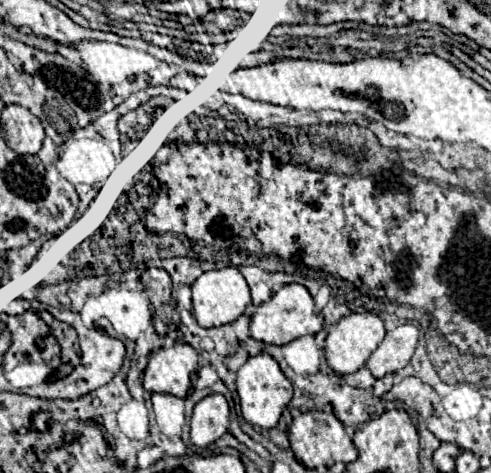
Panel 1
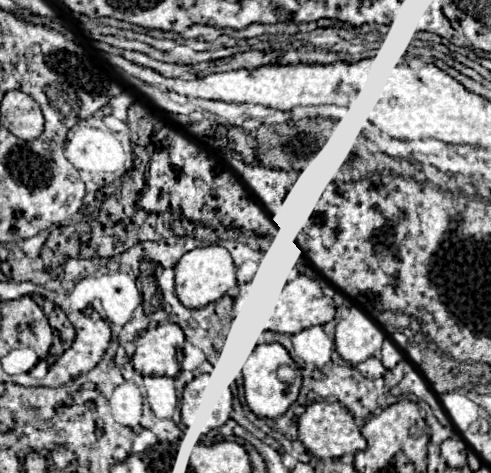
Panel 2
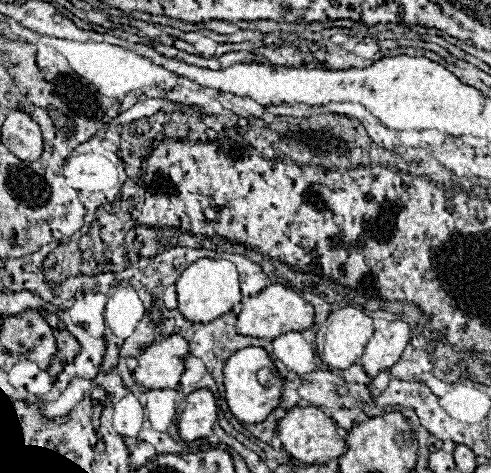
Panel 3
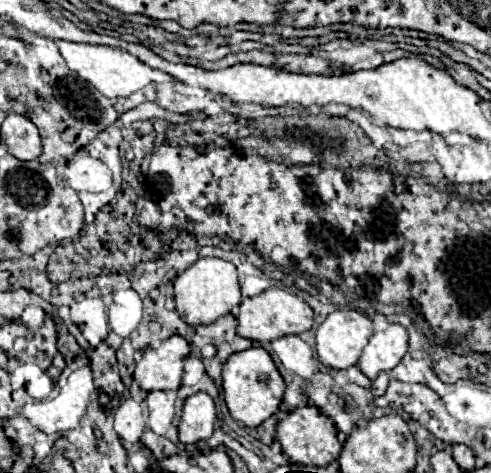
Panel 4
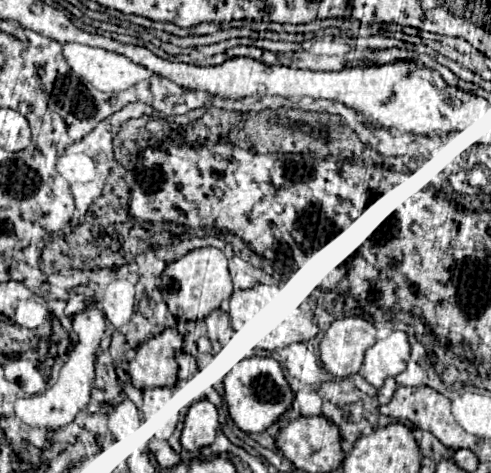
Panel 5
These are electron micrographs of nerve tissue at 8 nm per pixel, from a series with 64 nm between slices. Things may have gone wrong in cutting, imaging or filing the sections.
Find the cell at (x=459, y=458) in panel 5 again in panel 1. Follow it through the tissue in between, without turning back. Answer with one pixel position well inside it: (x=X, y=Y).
(x=468, y=465)

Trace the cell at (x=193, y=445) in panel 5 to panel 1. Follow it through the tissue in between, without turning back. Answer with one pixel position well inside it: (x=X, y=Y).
(x=211, y=418)

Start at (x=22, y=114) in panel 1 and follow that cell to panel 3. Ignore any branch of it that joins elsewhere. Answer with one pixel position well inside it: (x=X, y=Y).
(x=22, y=135)

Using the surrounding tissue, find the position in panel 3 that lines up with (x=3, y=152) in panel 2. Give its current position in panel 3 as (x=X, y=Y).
(x=5, y=170)

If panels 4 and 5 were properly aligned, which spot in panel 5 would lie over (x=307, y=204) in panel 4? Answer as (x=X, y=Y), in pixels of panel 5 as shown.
(x=299, y=195)

